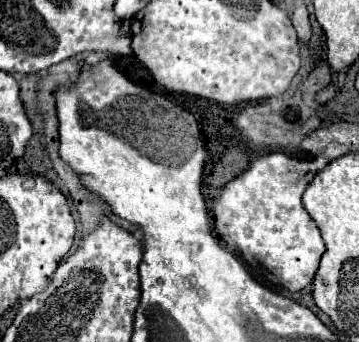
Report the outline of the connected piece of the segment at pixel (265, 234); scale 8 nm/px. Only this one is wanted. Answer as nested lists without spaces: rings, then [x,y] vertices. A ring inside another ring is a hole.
[[[283,152],[267,154],[251,164],[247,172],[227,182],[221,194],[221,208],[227,212],[227,230],[243,260],[271,284],[299,292],[313,282],[319,260],[325,254],[321,232],[301,204],[309,182],[329,164],[327,156],[297,160]]]

